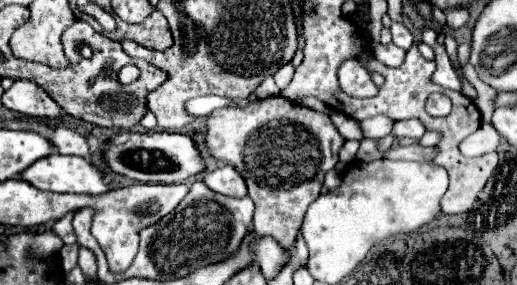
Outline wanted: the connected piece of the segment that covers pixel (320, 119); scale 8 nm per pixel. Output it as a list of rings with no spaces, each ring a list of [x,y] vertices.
[[[280,96],[250,102],[248,106],[224,106],[208,114],[206,120],[206,148],[212,158],[226,162],[240,170],[246,180],[248,196],[254,200],[254,228],[258,236],[274,236],[284,248],[292,248],[296,234],[302,226],[308,206],[320,196],[324,174],[332,170],[340,160],[342,136],[324,112],[314,112],[306,106],[292,104]]]

